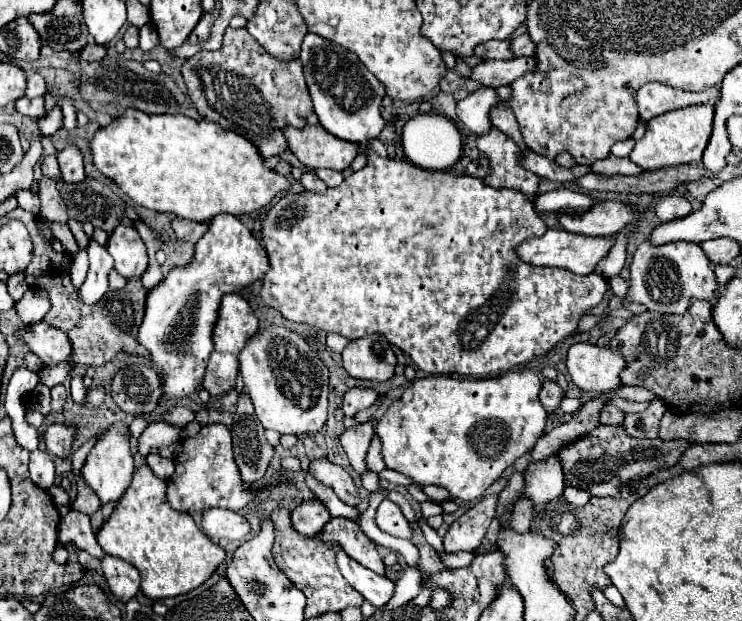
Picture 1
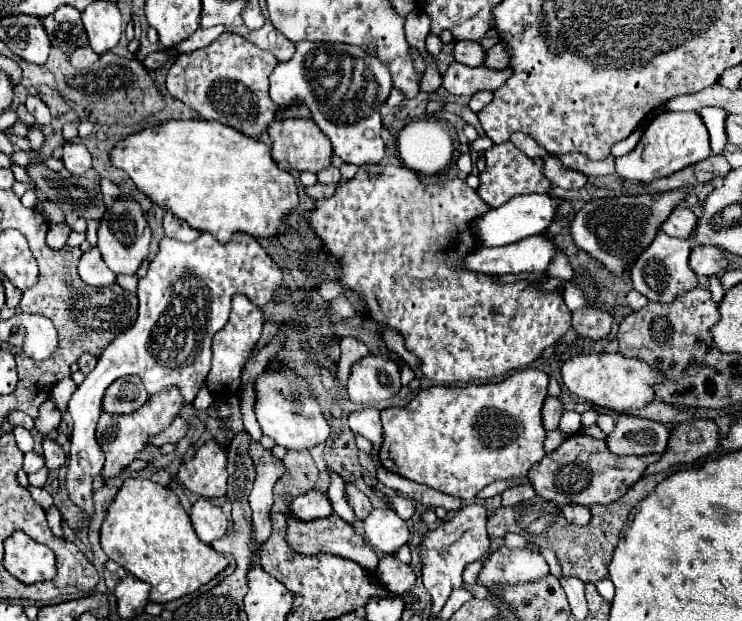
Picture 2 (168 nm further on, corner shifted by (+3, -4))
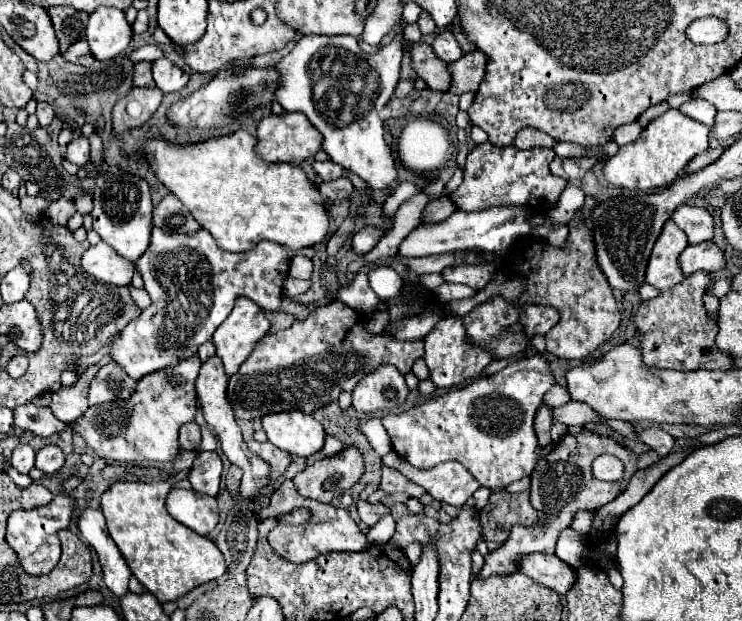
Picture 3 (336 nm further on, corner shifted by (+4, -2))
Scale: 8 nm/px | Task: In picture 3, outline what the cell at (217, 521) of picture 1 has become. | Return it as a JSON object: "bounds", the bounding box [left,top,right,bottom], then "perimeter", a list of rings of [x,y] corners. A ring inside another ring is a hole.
{"bounds":[168,488,220,536],"perimeter":[[[172,488],[168,494],[168,512],[200,536],[210,536],[220,522],[216,498],[198,494],[194,490]]]}

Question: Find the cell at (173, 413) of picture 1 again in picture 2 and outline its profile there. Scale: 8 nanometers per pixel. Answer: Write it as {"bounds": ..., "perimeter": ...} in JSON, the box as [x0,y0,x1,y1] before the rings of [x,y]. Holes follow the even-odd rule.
{"bounds":[151,416,189,448],"perimeter":[[[177,416],[167,430],[163,430],[161,434],[157,434],[157,438],[151,438],[151,446],[157,446],[159,448],[159,446],[163,446],[167,442],[177,444],[187,434],[187,430],[189,430],[189,424],[181,416]]]}

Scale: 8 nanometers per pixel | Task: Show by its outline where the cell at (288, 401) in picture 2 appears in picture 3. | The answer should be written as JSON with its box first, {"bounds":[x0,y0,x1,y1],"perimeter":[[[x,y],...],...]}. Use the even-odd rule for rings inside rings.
{"bounds":[262,412,324,456],"perimeter":[[[278,412],[262,418],[262,428],[268,434],[268,440],[294,456],[312,456],[324,446],[324,426],[304,412]]]}

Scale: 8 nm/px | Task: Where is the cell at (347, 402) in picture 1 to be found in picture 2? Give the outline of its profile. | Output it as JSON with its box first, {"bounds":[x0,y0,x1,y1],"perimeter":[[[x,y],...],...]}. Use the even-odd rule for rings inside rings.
{"bounds":[349,406,383,452],"perimeter":[[[369,406],[369,408],[363,408],[363,410],[349,414],[349,428],[353,430],[353,434],[361,434],[369,442],[373,442],[375,452],[381,448],[383,428],[381,428],[379,410],[375,406]]]}

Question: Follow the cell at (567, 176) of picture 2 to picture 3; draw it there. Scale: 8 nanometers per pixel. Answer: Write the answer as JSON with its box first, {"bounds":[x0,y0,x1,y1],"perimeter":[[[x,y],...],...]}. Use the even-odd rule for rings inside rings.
{"bounds":[550,158,598,182],"perimeter":[[[554,158],[550,162],[550,170],[552,174],[576,182],[582,180],[584,174],[598,162],[598,158]]]}

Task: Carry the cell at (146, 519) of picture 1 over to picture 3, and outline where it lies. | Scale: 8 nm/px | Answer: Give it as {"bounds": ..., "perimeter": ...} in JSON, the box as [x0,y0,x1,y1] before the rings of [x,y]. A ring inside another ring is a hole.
{"bounds":[102,482,226,604],"perimeter":[[[116,482],[102,494],[102,512],[110,538],[116,542],[138,582],[152,592],[160,604],[178,600],[192,588],[216,580],[226,572],[226,560],[210,538],[184,528],[166,510],[172,482]]]}

